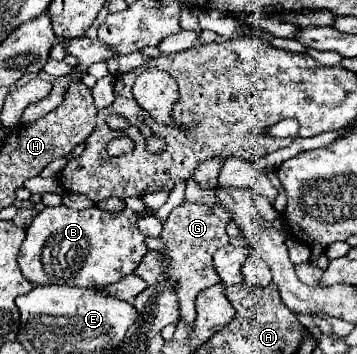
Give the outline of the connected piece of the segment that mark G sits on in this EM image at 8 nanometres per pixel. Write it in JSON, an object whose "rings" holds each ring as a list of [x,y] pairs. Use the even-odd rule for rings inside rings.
{"rings":[[[184,200],[180,206],[176,206],[168,220],[164,222],[164,230],[160,238],[166,244],[168,254],[160,256],[158,252],[148,252],[142,260],[142,264],[136,268],[136,276],[144,278],[148,286],[158,284],[162,280],[172,280],[176,282],[176,294],[180,302],[180,316],[186,322],[194,322],[196,318],[196,296],[208,286],[214,286],[220,282],[214,266],[212,266],[212,256],[218,248],[228,244],[226,236],[226,224],[230,222],[230,216],[226,210],[202,202],[188,202]]]}

